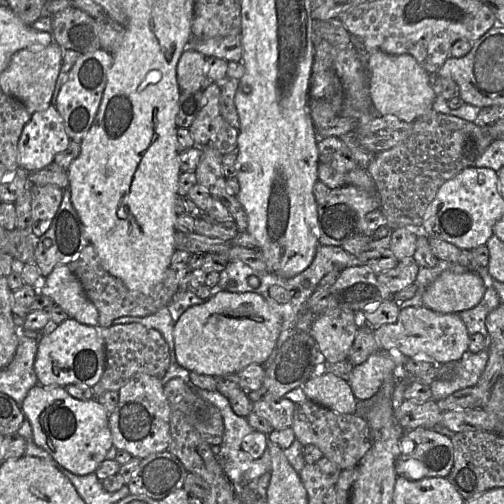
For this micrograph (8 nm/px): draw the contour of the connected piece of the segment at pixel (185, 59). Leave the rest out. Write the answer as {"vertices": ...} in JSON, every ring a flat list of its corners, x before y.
{"vertices":[[187,47,177,65,177,82,181,92,203,91,203,84,207,82,206,57]]}

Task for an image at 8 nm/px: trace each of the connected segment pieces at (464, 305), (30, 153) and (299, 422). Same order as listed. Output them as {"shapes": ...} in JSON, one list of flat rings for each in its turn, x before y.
{"shapes":[[[444,271,423,293,423,306,440,313,461,312,475,307,485,290,477,274]],[[55,106,33,113,18,141,19,167,28,173,45,168,58,153,68,148,70,141]],[[309,399,295,407,292,429,296,440,303,446,315,445,321,450,323,456,342,470,356,468,372,445,371,430,362,415,341,414]]]}

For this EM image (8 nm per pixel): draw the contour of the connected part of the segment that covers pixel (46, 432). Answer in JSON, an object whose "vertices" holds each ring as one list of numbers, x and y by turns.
{"vertices":[[38,383,29,390,21,408,32,426,35,443,49,453,57,464,74,474,83,476,94,473,106,459,106,454,113,445,109,414,105,407,94,398,76,399,63,386,42,386]]}

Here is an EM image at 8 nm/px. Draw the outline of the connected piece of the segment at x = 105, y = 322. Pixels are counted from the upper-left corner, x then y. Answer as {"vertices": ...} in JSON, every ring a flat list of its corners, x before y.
{"vertices":[[89,243,79,257,69,264,70,269,80,280,87,297,98,310,98,325,106,328,113,325,113,321,123,316,146,317,155,314,162,307,168,306,175,294,180,290,177,274,169,267,164,278,149,294,142,294,129,290,117,277,106,271,97,255,94,246]]}

